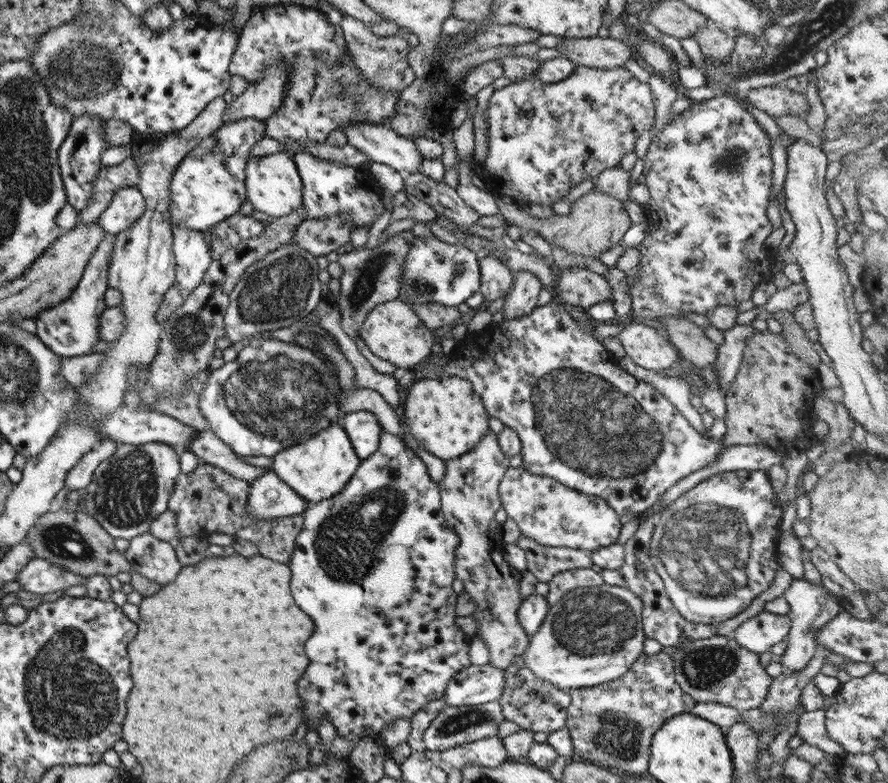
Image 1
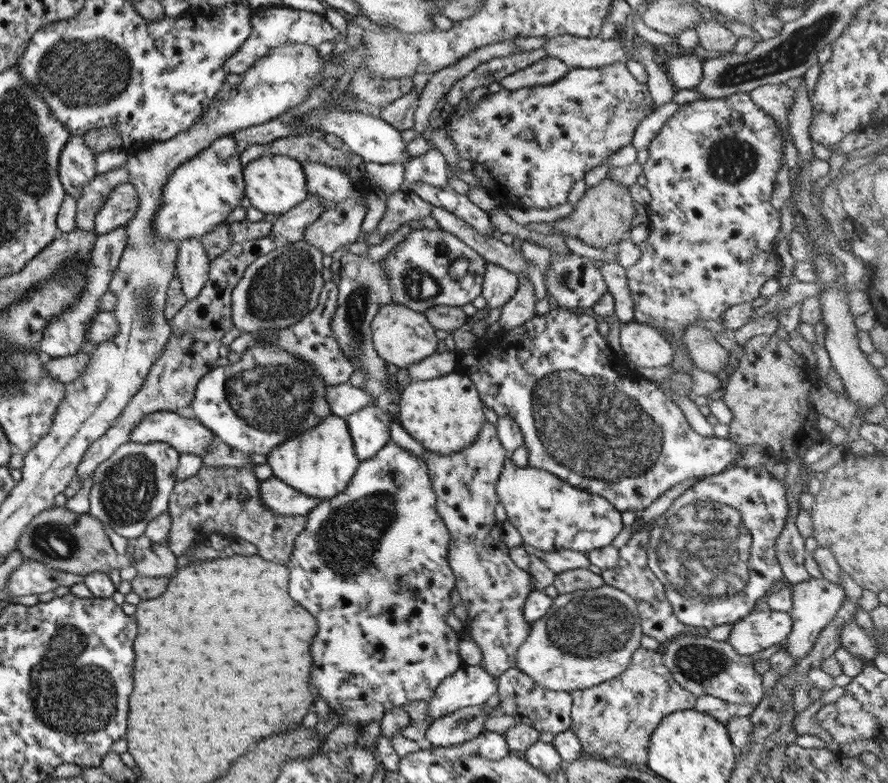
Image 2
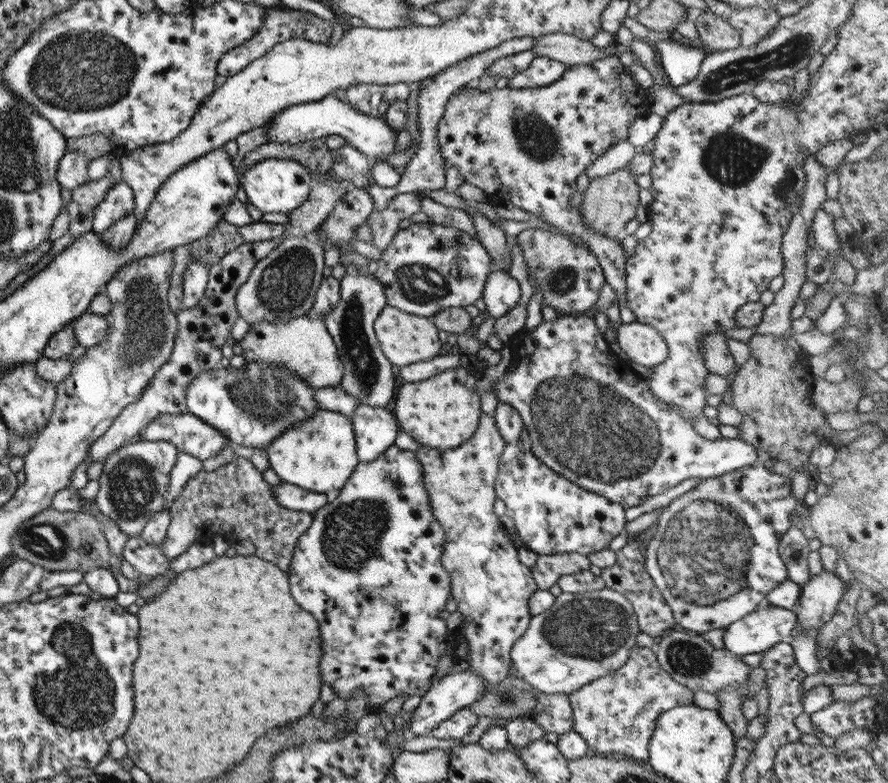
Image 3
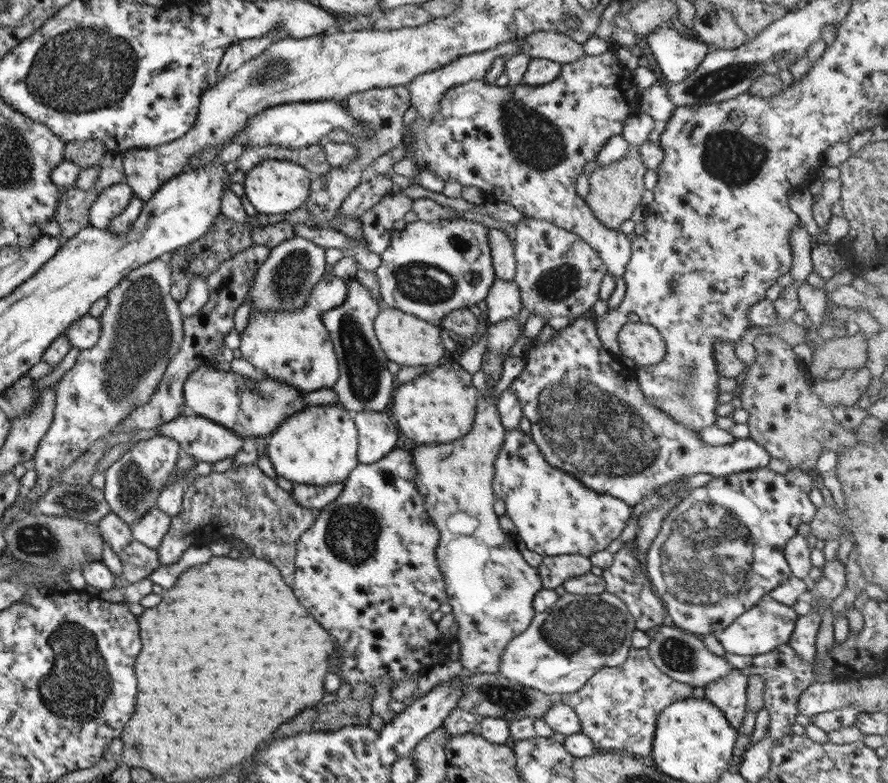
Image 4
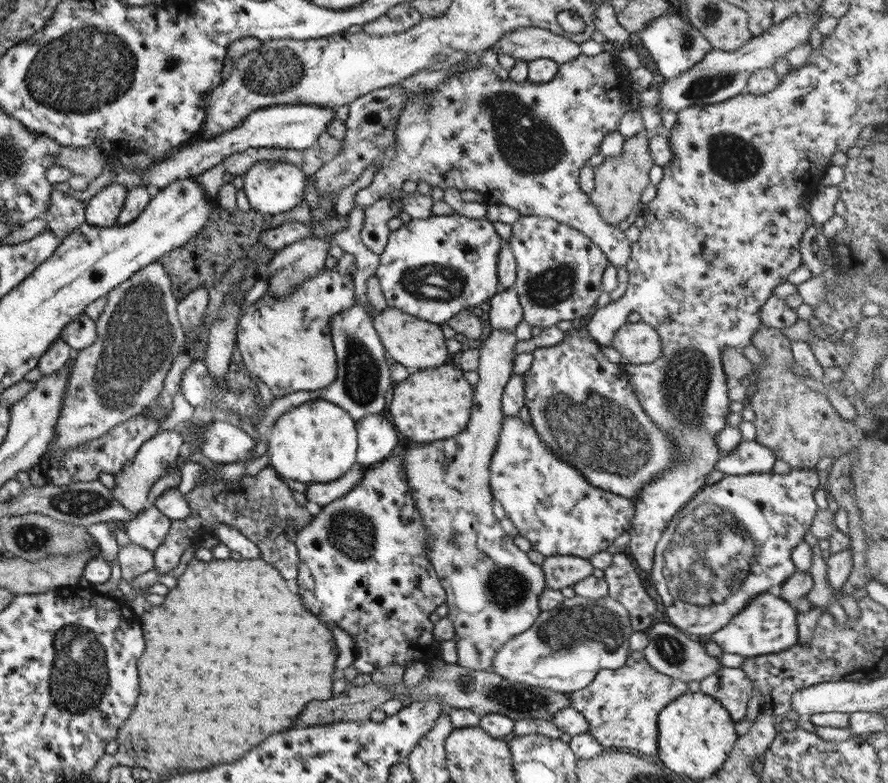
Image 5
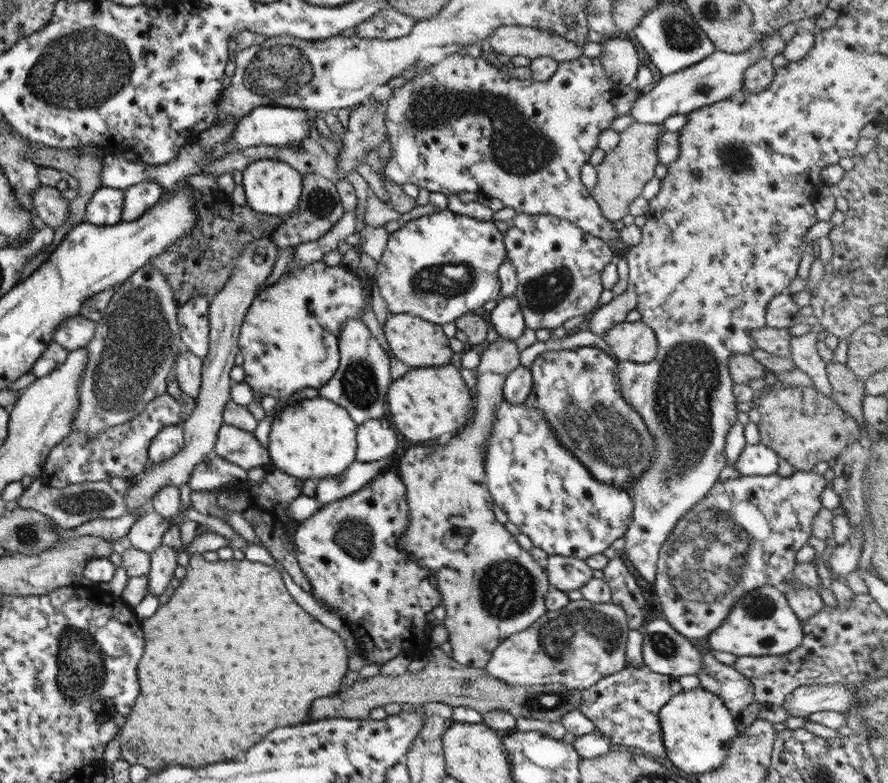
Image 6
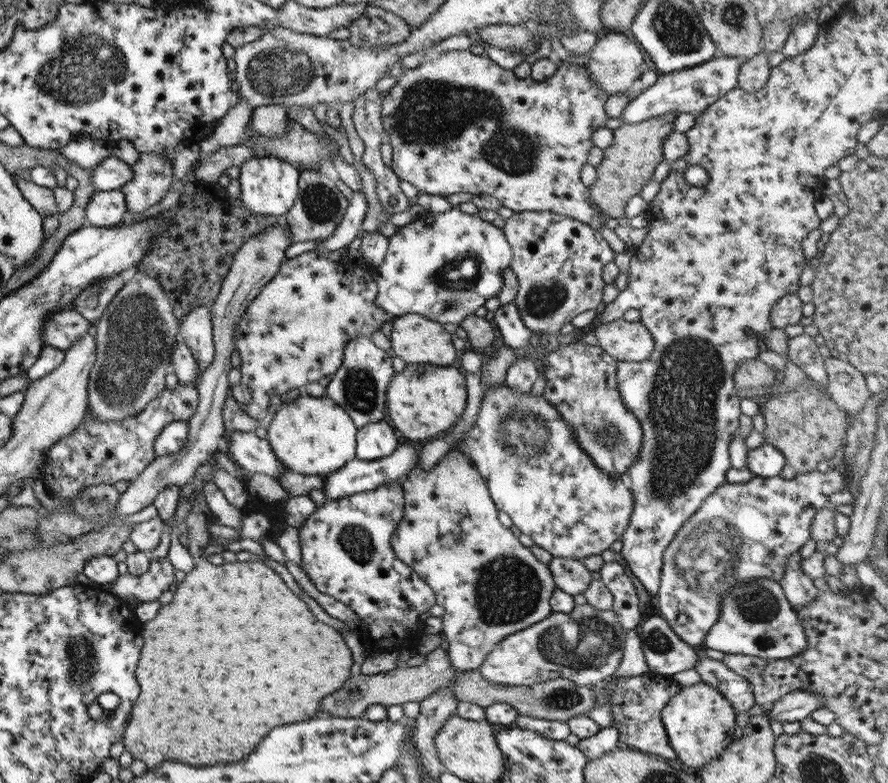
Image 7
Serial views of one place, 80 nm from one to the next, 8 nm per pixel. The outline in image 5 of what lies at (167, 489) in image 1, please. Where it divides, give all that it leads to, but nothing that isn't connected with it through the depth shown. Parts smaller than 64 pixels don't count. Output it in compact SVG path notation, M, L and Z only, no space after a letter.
M173 429L156 432L149 440L140 444L132 461L127 461L118 473L112 474L115 486L110 489L111 494L119 504L123 505L123 508L130 512L130 516L134 517L147 506L145 502L147 502L149 488L159 476L165 475L175 463L177 451L183 442L181 434Z

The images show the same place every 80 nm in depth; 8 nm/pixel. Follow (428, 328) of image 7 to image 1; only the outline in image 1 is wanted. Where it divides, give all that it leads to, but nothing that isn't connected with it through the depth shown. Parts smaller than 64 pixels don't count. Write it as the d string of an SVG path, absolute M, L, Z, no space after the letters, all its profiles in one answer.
M397 299L376 304L371 308L359 327L358 334L371 354L397 368L413 368L429 355L429 348L438 340L433 330L422 325L415 311Z

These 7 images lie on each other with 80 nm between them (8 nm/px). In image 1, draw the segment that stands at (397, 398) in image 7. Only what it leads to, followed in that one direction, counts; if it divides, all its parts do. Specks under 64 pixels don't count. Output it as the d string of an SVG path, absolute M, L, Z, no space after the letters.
M458 376L414 380L403 403L403 424L420 448L442 461L452 460L477 444L488 429L488 414L467 379Z

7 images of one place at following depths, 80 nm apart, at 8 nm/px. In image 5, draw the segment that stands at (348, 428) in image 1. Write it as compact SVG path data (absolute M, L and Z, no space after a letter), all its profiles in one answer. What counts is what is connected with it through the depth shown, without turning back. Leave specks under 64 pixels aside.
M385 413L369 414L355 421L356 463L370 465L389 457L389 452L397 444L395 428Z

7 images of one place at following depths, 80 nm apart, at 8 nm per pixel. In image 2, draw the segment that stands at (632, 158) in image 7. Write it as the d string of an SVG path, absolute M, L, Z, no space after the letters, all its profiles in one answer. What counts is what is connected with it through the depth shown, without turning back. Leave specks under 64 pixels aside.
M606 177L601 183L587 187L583 197L577 200L573 212L569 216L553 220L552 227L554 230L561 231L560 234L563 236L578 238L585 246L601 249L614 248L619 240L625 238L631 220L636 216L633 207L635 203L628 190L629 188Z

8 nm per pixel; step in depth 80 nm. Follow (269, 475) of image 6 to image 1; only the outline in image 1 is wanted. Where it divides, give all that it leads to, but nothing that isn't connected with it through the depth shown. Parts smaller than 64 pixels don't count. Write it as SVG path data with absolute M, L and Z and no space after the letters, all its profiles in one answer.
M199 462L188 473L179 473L168 500L168 509L176 516L178 532L170 541L174 546L180 537L198 535L205 537L212 532L239 537L252 542L258 547L258 554L287 564L294 549L295 537L302 529L302 516L296 514L293 518L279 517L269 520L259 520L246 512L247 491L249 482L239 480L216 466Z

